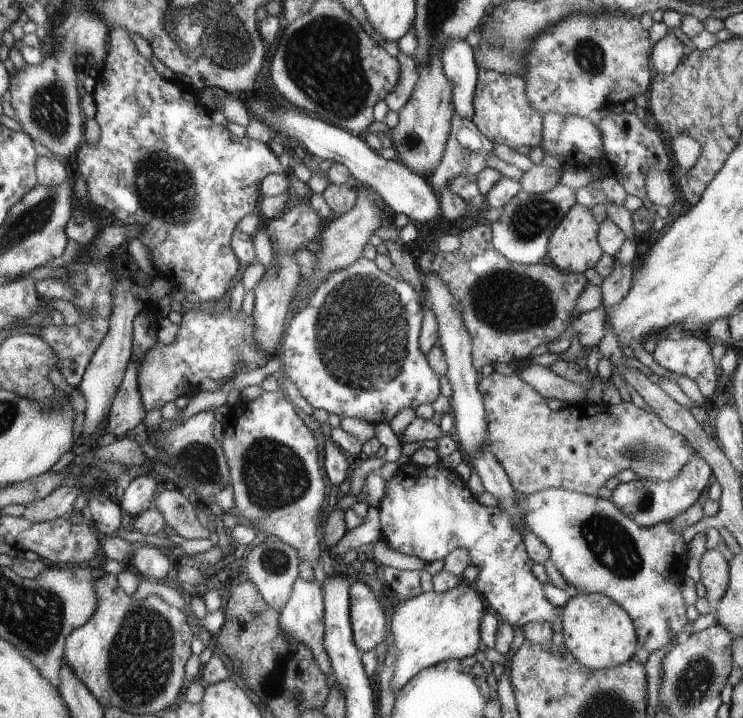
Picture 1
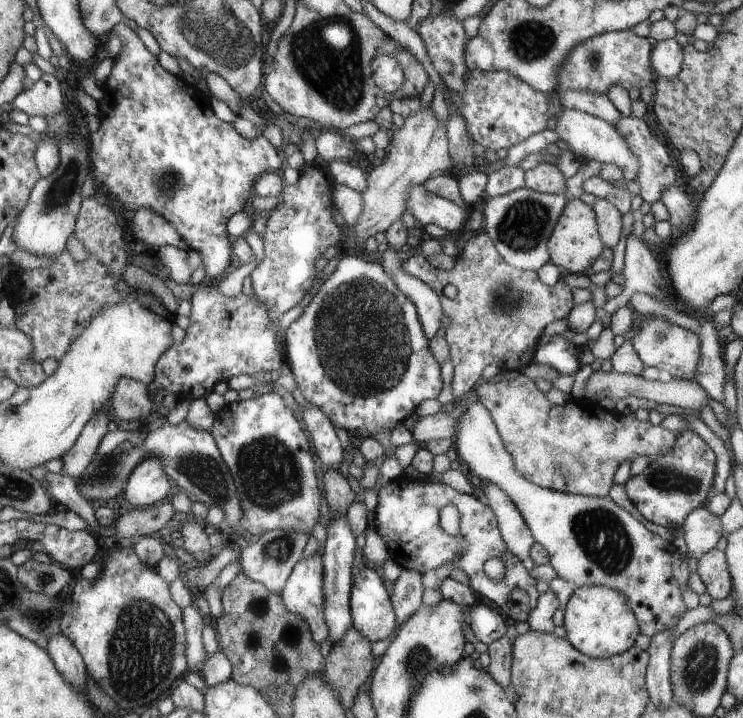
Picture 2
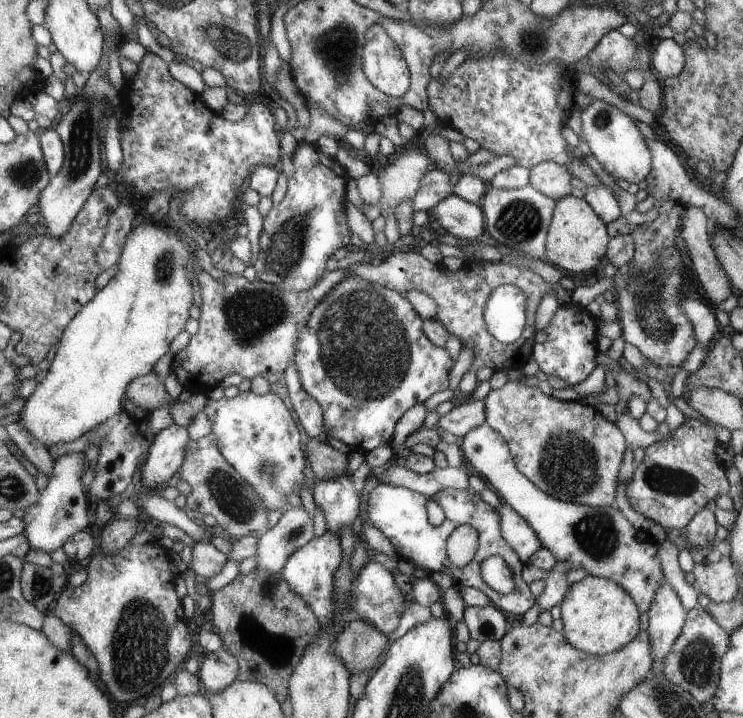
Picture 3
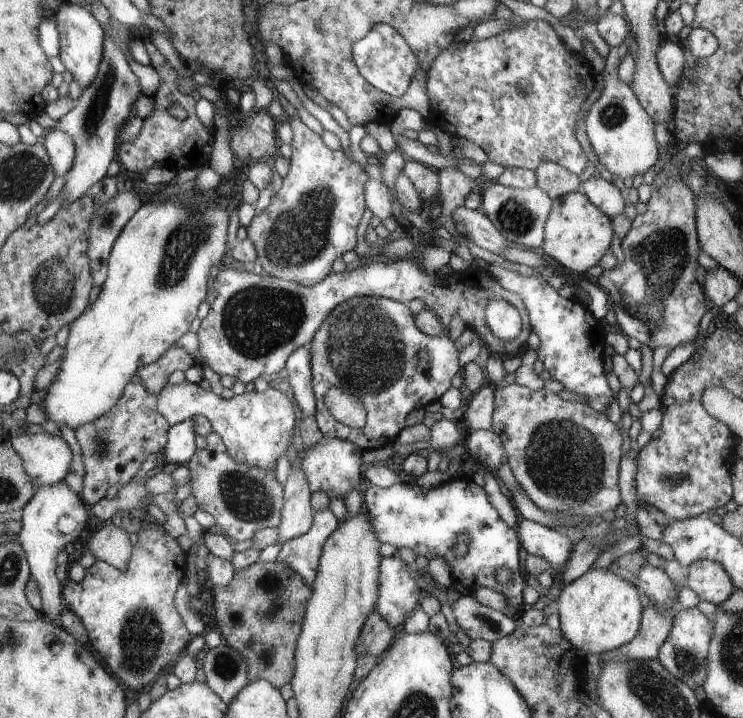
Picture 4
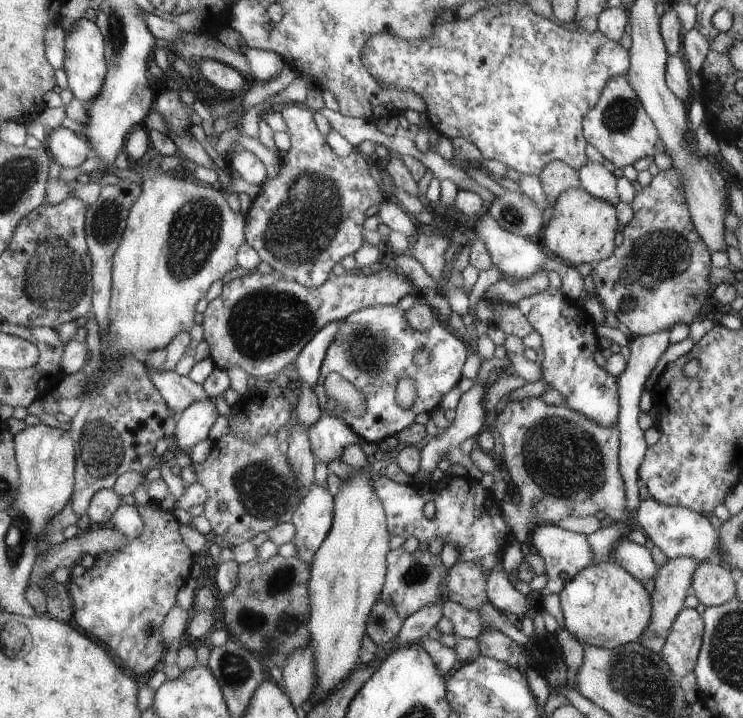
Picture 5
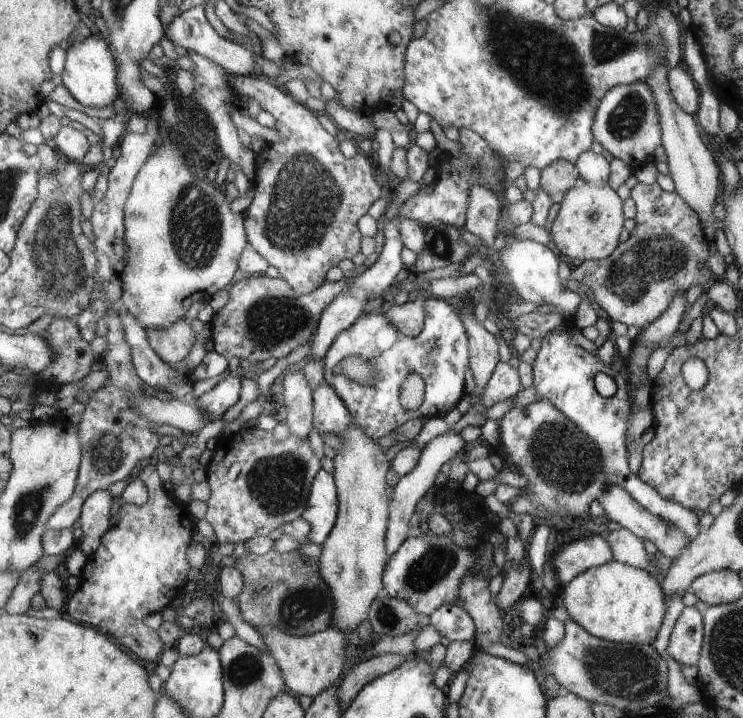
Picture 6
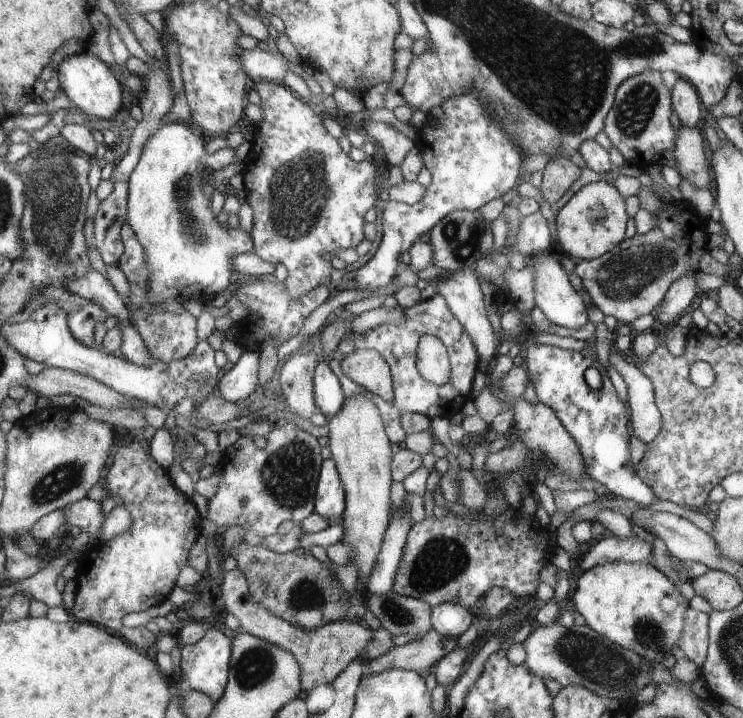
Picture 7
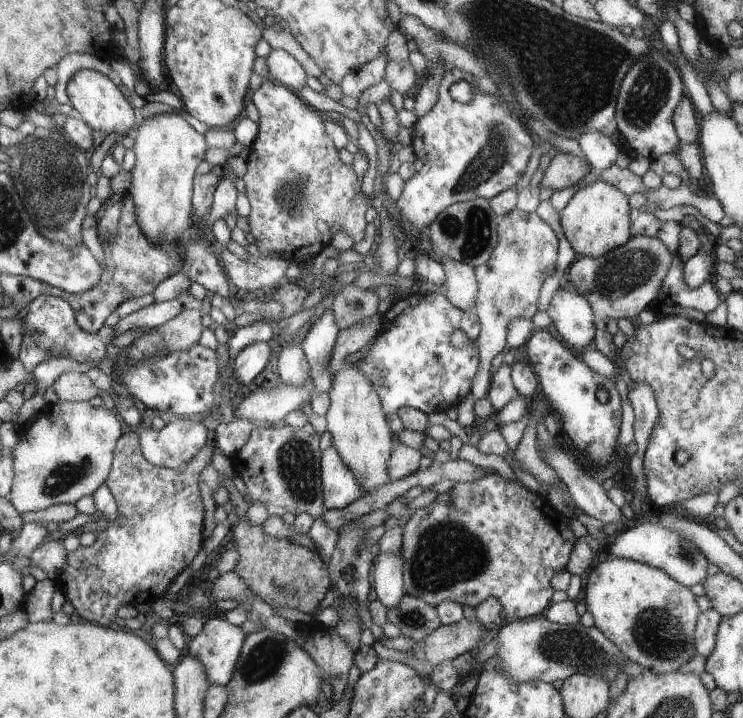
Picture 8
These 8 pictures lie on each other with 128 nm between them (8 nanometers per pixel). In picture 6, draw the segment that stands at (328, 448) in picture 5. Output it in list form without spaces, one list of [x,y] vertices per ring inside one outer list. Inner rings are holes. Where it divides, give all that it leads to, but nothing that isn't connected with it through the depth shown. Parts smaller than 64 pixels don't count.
[[[325,382],[312,391],[312,426],[318,434],[336,434],[340,436],[351,424],[352,415],[346,405],[337,397],[333,388]]]

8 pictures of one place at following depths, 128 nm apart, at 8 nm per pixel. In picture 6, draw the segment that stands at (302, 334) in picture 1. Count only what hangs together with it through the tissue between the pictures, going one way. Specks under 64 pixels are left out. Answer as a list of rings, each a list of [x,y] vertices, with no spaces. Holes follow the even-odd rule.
[[[428,296],[425,300],[425,321],[422,332],[415,337],[405,335],[400,331],[395,323],[390,322],[387,316],[386,307],[376,312],[364,313],[348,330],[340,333],[338,337],[332,341],[327,350],[326,356],[323,358],[324,363],[324,380],[325,383],[333,388],[337,397],[346,405],[346,408],[352,415],[352,423],[359,424],[372,439],[380,438],[380,436],[388,436],[392,434],[392,424],[394,430],[412,419],[423,419],[432,417],[444,417],[450,408],[456,406],[456,402],[462,398],[464,394],[464,372],[468,368],[468,360],[471,360],[471,354],[468,354],[468,339],[464,332],[464,325],[460,312],[452,306],[451,302],[444,299]],[[350,355],[359,356],[361,359],[372,362],[375,368],[375,379],[367,385],[360,385],[344,374],[335,374],[334,368],[339,365],[342,360]],[[408,374],[419,374],[425,380],[425,399],[415,411],[405,411],[401,403],[400,391],[401,384]]]

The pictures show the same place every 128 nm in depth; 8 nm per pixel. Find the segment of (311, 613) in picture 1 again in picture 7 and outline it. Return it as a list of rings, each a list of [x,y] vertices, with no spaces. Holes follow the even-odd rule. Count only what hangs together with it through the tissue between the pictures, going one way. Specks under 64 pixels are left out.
[[[332,458],[324,461],[318,482],[315,512],[331,525],[341,524],[346,508],[346,492],[337,464]]]

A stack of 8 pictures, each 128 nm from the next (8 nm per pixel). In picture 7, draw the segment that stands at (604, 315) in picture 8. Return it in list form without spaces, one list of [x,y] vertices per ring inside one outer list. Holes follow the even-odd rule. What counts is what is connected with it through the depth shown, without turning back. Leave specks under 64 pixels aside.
[[[642,186],[636,196],[640,199],[640,208],[644,208],[646,212],[655,216],[656,227],[645,234],[636,234],[630,239],[624,239],[615,249],[603,254],[602,257],[577,260],[574,270],[574,274],[582,280],[593,304],[598,306],[605,315],[610,314],[616,318],[618,323],[627,325],[644,314],[650,314],[654,308],[658,308],[666,299],[666,294],[670,292],[672,284],[699,268],[700,256],[704,254],[705,250],[708,250],[709,241],[707,221],[690,204],[671,203],[662,197],[654,186]],[[612,349],[609,362],[620,372],[627,386],[627,398],[632,433],[649,443],[662,428],[662,417],[655,403],[652,381],[642,370],[634,370],[630,359]]]

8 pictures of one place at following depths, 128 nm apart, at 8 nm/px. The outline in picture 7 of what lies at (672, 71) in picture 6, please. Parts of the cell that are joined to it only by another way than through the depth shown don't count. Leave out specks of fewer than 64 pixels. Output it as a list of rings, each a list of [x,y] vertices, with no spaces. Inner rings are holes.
[[[677,77],[672,86],[672,102],[680,125],[696,127],[700,120],[704,120],[704,105],[688,79]]]

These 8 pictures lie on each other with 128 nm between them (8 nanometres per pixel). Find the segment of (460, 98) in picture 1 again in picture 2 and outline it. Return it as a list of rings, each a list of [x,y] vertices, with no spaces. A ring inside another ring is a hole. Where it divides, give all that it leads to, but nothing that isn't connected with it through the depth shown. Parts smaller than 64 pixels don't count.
[[[430,14],[420,23],[417,33],[421,36],[430,60],[440,74],[444,85],[454,93],[462,91],[467,85],[466,50],[469,41],[464,34],[462,20],[457,19],[455,15],[452,18],[452,15],[444,14],[432,17]]]

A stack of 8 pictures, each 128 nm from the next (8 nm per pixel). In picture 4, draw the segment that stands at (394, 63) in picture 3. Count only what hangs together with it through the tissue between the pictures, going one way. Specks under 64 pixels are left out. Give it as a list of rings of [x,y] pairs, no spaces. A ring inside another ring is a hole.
[[[384,23],[376,25],[365,38],[355,43],[354,60],[363,78],[371,86],[394,97],[402,97],[408,93],[412,78],[420,70],[419,56],[414,48],[407,44],[407,39],[403,35]]]

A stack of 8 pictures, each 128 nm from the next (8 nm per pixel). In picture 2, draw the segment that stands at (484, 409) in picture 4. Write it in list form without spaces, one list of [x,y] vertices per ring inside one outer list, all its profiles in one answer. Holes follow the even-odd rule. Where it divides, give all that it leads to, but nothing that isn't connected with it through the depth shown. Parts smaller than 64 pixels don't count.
[[[445,410],[433,415],[420,417],[412,426],[411,433],[416,441],[431,441],[434,439],[454,439],[457,422]]]

